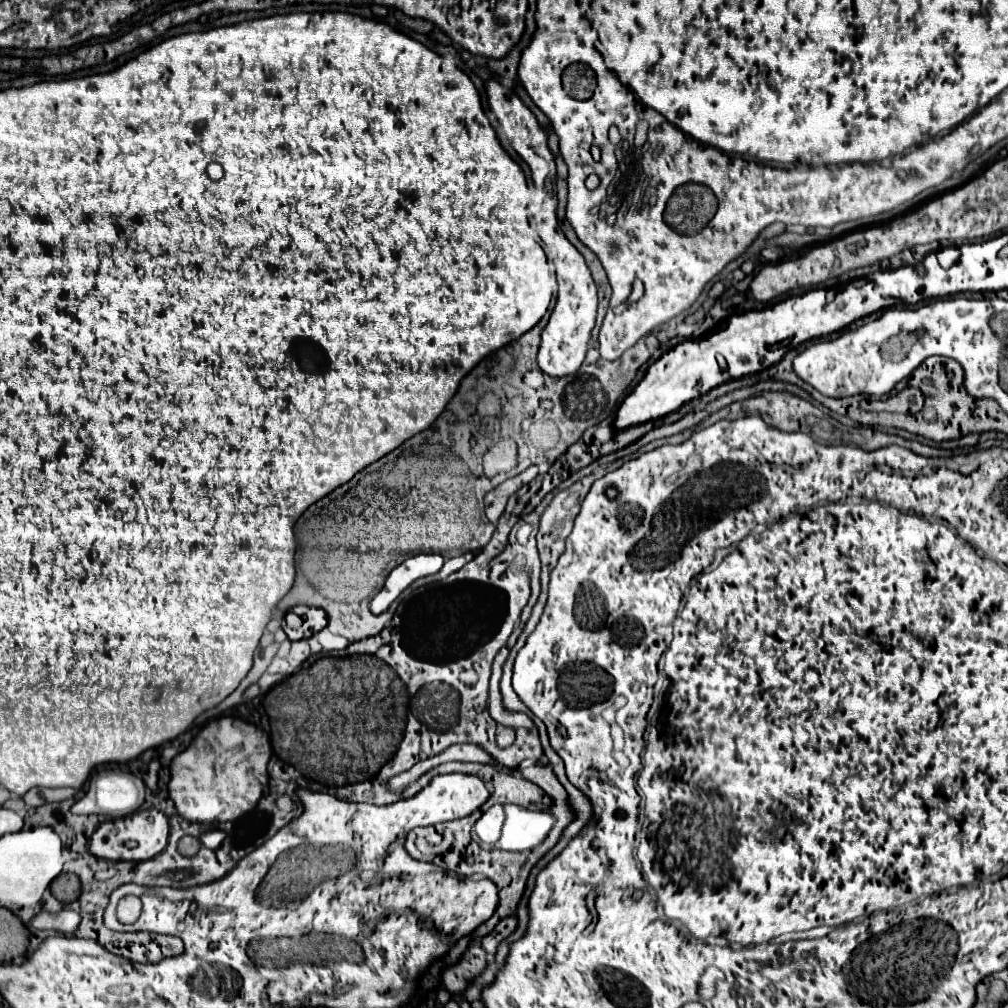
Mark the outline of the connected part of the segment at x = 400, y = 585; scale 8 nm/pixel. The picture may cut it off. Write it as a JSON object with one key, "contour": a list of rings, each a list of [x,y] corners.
{"contour":[[[417,554],[407,558],[403,564],[391,570],[383,590],[371,600],[371,612],[373,614],[385,612],[409,584],[413,584],[423,576],[439,572],[443,564],[445,564],[445,558],[441,554]]]}

